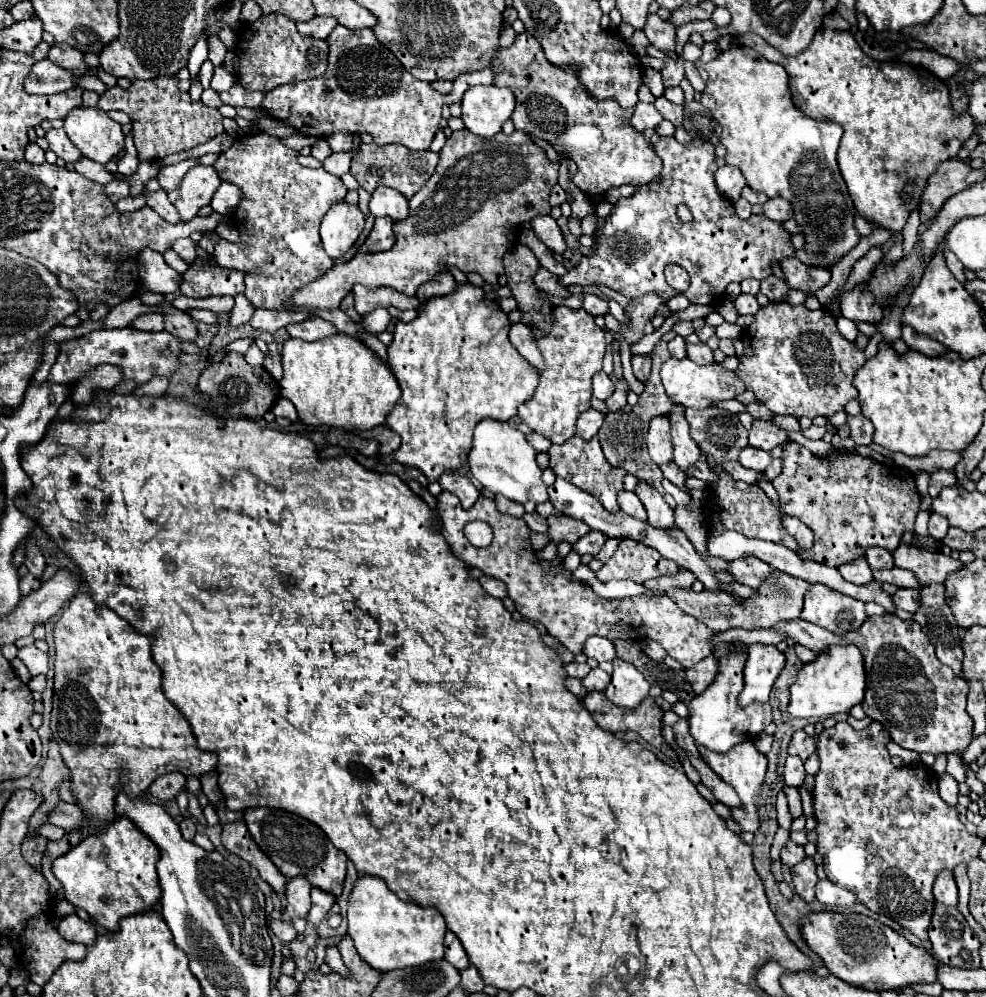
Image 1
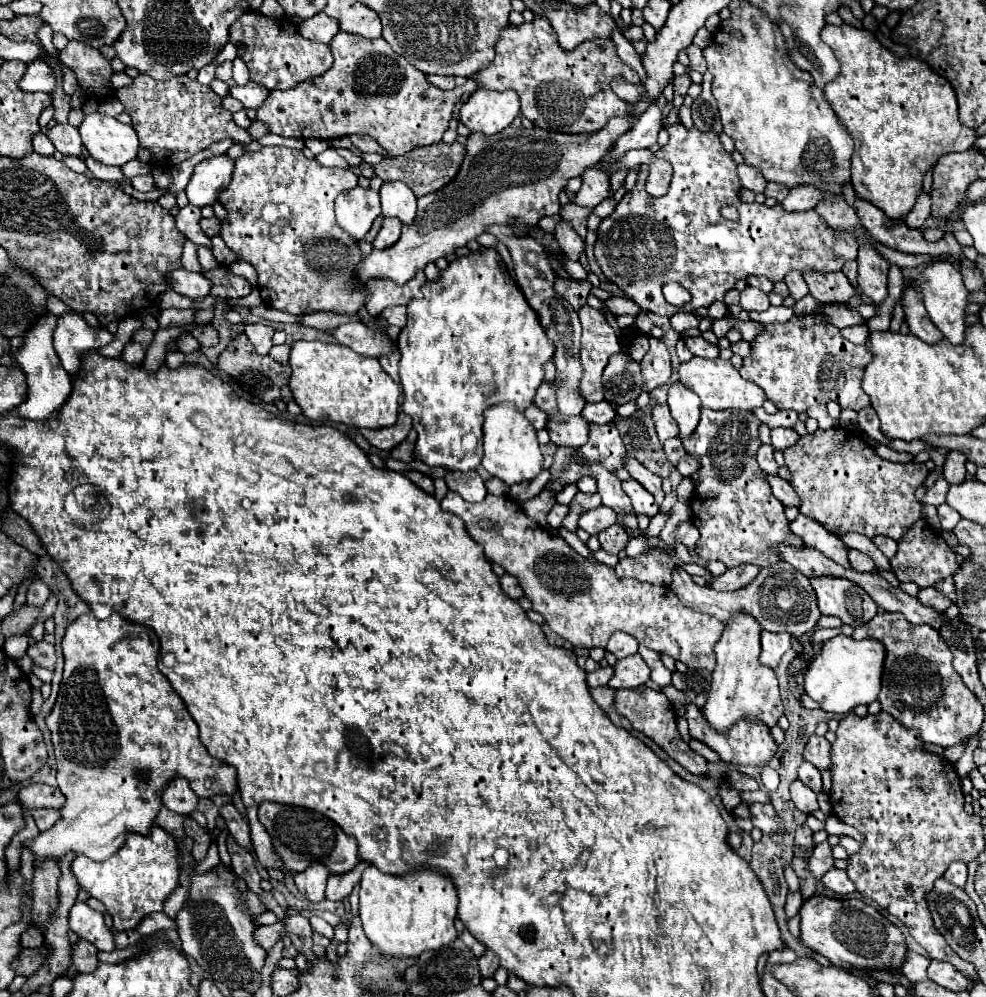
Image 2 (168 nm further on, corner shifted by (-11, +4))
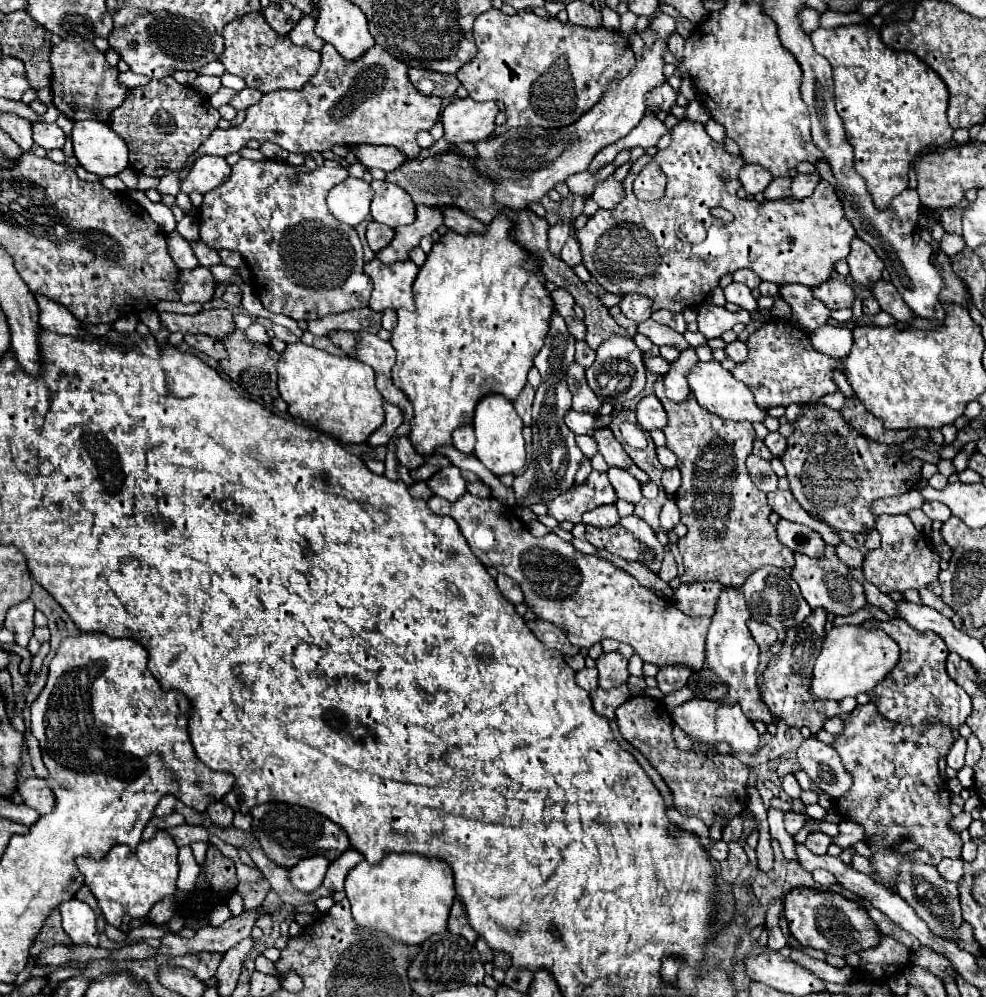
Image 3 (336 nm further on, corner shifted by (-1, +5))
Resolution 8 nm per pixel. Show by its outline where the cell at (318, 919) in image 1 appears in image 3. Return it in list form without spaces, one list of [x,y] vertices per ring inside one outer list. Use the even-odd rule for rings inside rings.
[[[349,847],[337,861],[333,861],[325,873],[325,879],[323,879],[323,885],[327,889],[333,889],[333,891],[343,891],[343,883],[345,883],[345,877],[347,873],[357,865],[361,863],[365,857],[355,851],[353,847]]]

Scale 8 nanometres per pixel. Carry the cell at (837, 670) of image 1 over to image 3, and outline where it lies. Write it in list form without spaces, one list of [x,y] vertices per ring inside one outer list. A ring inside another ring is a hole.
[[[841,625],[827,631],[821,653],[815,661],[813,679],[809,693],[819,699],[841,701],[845,697],[857,697],[859,693],[869,693],[885,675],[895,667],[899,659],[899,645],[889,639],[881,629],[863,629],[861,625]]]

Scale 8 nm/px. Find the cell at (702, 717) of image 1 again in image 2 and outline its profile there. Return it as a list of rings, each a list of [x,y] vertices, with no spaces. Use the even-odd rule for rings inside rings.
[[[737,614],[725,624],[723,636],[715,644],[717,666],[713,670],[711,692],[707,704],[703,706],[703,714],[707,722],[719,732],[729,730],[729,726],[733,726],[739,718],[761,720],[767,726],[775,726],[777,720],[783,716],[783,702],[779,698],[777,676],[771,668],[759,662],[759,634],[761,626],[759,622],[755,622],[755,618],[751,618],[749,614]]]

